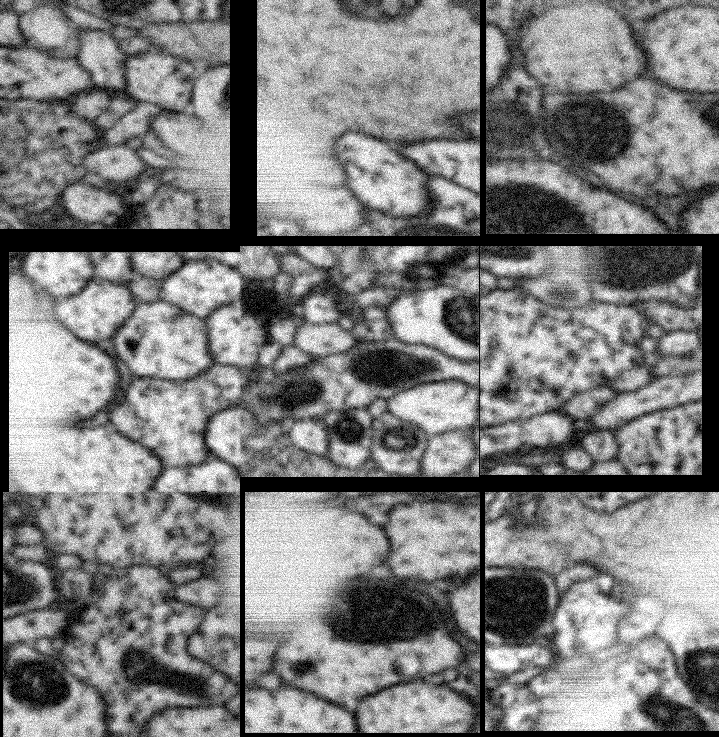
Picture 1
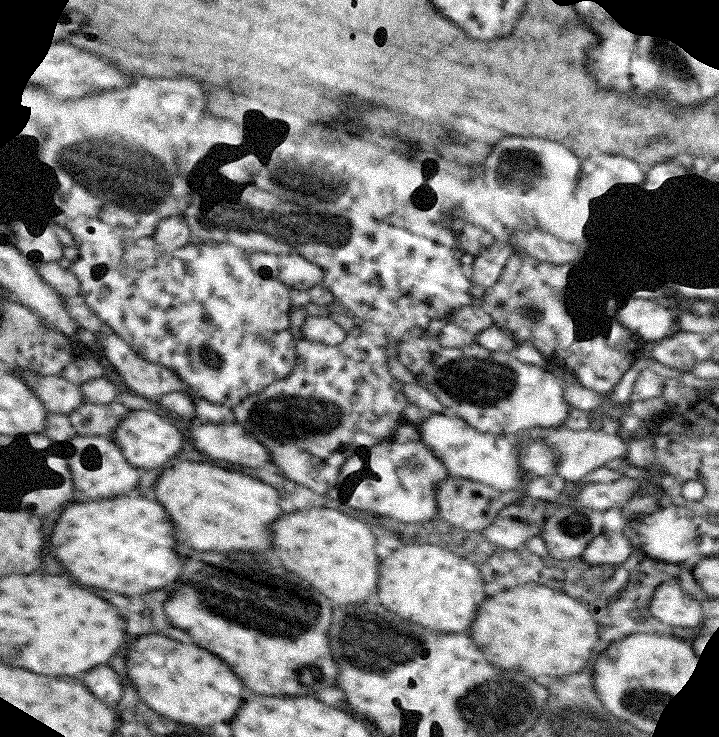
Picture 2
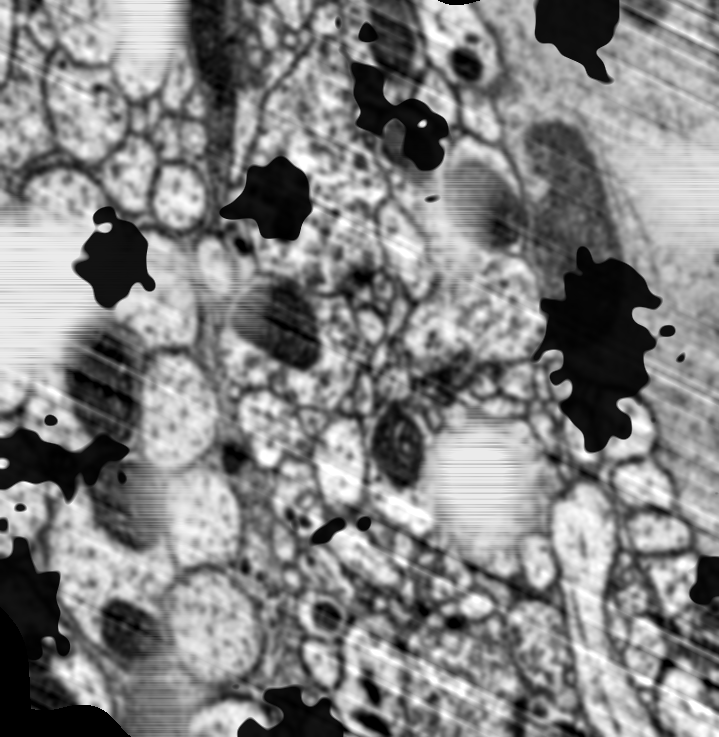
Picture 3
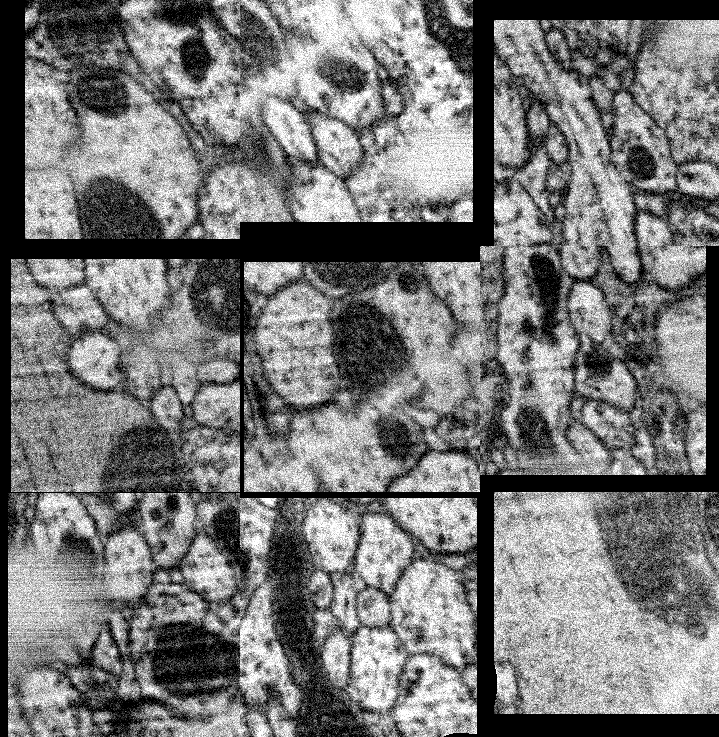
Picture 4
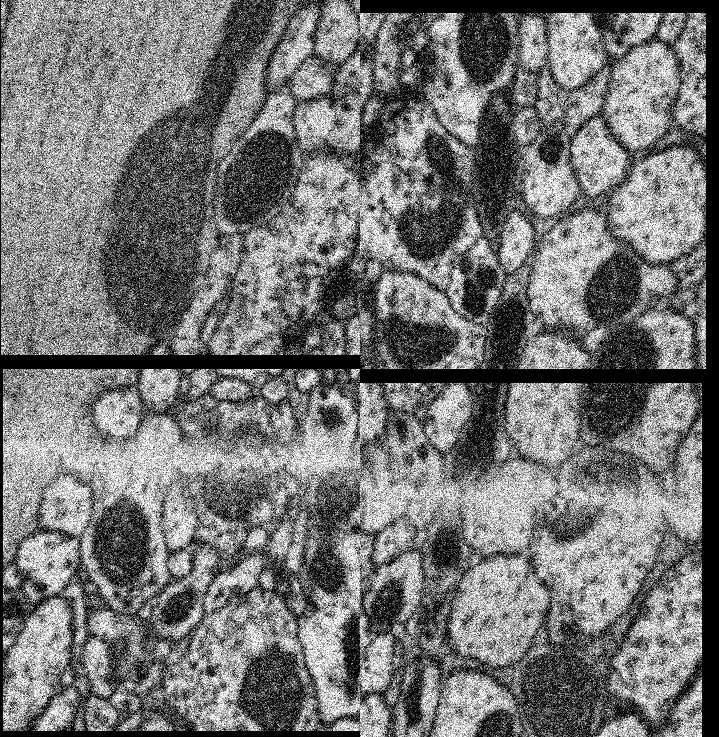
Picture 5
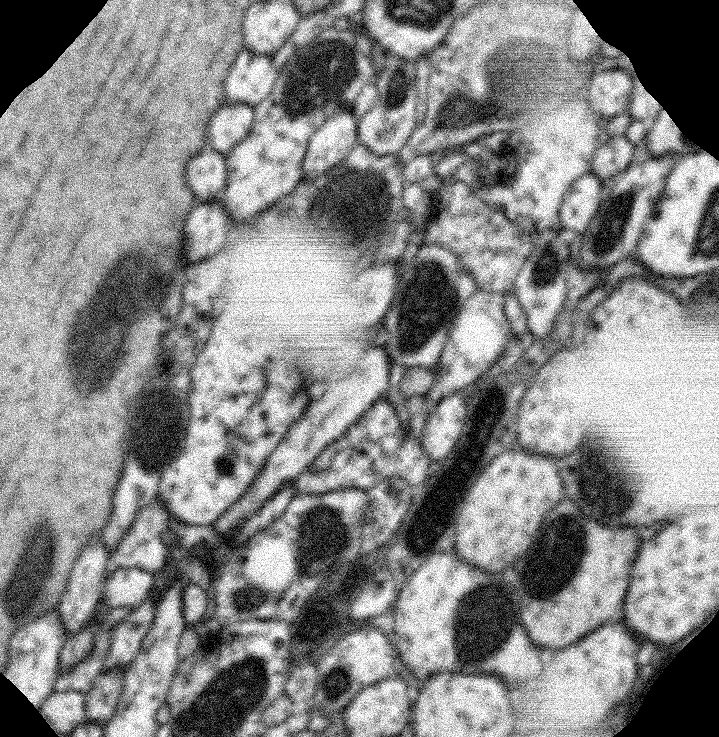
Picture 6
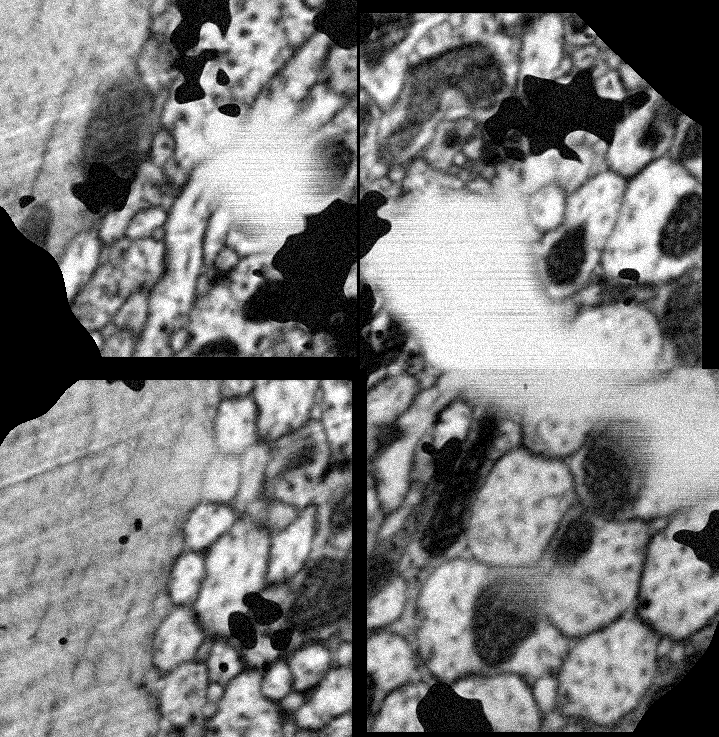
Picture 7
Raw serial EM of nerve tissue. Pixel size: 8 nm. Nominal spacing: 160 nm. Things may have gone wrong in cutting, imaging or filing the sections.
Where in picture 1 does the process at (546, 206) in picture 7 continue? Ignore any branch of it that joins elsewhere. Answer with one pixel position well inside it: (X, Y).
(308, 434)

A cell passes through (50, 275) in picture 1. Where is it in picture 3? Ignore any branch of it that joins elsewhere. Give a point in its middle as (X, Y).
(179, 201)

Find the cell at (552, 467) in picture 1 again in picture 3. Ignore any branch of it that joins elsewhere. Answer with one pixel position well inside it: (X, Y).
(167, 142)

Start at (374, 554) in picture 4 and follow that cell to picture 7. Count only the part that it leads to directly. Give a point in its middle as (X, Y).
(407, 714)

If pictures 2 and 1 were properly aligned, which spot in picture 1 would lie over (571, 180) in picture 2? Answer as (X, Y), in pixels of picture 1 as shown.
(204, 97)

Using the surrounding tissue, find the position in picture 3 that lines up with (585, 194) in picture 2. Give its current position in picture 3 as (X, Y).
(635, 480)

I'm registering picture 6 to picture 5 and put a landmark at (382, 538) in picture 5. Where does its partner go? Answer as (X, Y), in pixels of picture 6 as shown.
(504, 288)

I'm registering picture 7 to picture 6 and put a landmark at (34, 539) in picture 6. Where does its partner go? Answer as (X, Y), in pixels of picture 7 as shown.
(42, 177)

